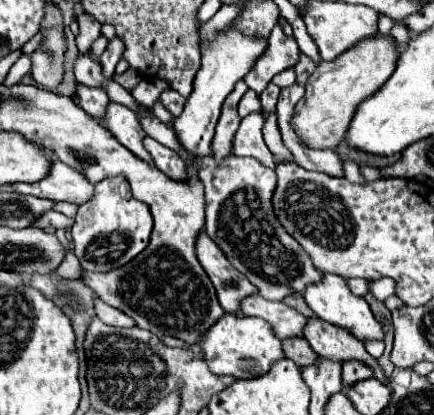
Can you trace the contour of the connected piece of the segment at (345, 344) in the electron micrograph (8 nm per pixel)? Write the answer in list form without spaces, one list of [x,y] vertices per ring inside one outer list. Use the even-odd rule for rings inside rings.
[[[309,317],[305,323],[305,329],[303,329],[303,337],[307,339],[307,343],[311,345],[311,349],[317,355],[329,357],[329,359],[341,359],[341,361],[361,359],[363,363],[373,367],[373,371],[375,371],[373,377],[387,383],[387,379],[381,375],[381,369],[377,367],[377,361],[365,351],[363,343],[359,339],[355,339],[347,329],[327,323],[319,317]]]

